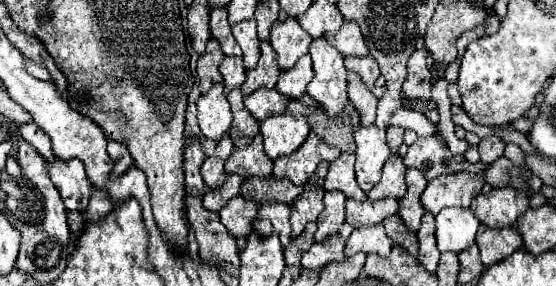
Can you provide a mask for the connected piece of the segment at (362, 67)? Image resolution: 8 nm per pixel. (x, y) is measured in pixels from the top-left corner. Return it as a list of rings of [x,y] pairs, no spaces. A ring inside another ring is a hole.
[[[346,57],[344,59],[346,69],[354,71],[362,77],[362,81],[366,83],[368,89],[374,89],[374,81],[380,77],[380,69],[376,65],[376,61],[372,61],[372,57]]]

